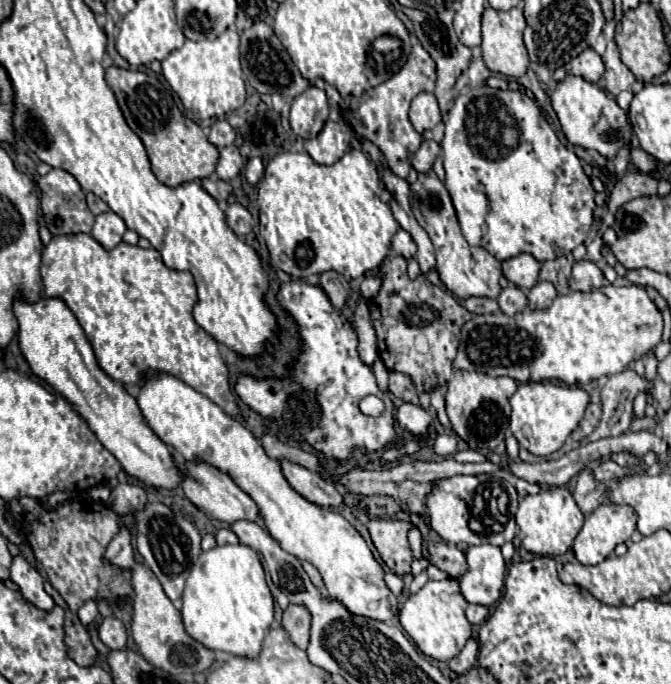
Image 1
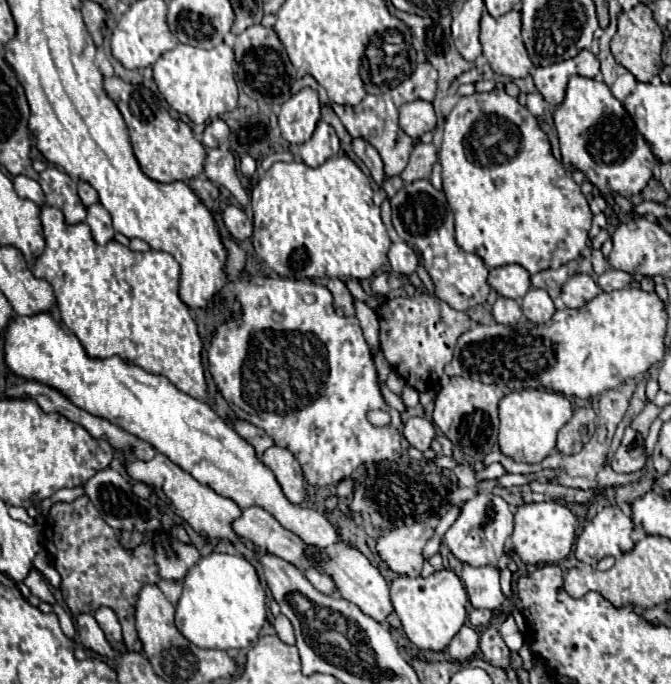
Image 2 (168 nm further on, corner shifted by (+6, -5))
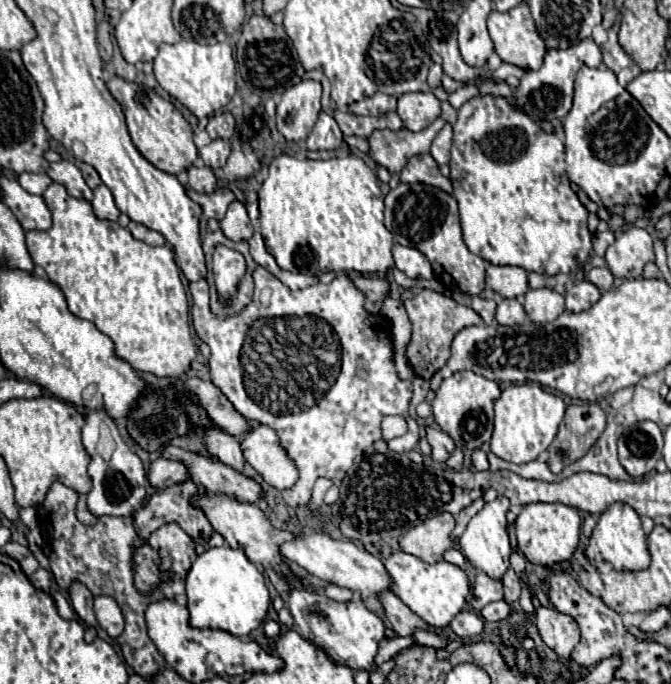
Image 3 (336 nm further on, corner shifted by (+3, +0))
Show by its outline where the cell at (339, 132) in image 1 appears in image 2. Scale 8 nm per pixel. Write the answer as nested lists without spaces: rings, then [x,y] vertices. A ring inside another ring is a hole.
[[[324,120],[318,122],[312,138],[308,142],[304,142],[300,146],[300,158],[316,168],[322,162],[326,162],[330,156],[336,154],[340,149],[340,140],[330,124],[326,124]]]

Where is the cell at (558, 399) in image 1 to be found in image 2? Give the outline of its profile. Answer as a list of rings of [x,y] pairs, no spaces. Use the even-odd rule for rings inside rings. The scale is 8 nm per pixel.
[[[526,388],[510,392],[500,400],[500,450],[516,462],[536,464],[542,462],[554,448],[560,428],[572,418],[572,404],[560,392]]]

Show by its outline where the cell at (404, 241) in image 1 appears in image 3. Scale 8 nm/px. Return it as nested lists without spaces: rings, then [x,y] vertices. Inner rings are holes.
[[[393,247],[393,259],[399,271],[403,271],[411,279],[433,279],[431,263],[425,259],[423,253],[419,253],[415,247]]]

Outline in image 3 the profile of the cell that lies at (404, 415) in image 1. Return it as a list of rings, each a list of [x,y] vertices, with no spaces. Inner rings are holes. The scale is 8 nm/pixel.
[[[429,427],[427,429],[427,441],[429,441],[429,445],[431,445],[431,457],[437,461],[437,463],[445,463],[447,461],[447,457],[453,453],[453,449],[455,449],[455,443],[453,443],[453,439],[445,433],[445,431],[441,431],[441,429],[437,429],[437,427]]]

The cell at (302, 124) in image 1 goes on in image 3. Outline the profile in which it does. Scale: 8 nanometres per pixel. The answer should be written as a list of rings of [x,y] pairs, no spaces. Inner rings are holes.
[[[305,79],[283,91],[277,105],[277,129],[287,141],[305,141],[321,111],[321,83]]]

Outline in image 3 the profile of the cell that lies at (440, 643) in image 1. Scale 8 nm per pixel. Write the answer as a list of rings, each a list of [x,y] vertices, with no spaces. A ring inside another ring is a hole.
[[[393,551],[387,561],[385,569],[389,571],[393,579],[393,593],[423,621],[427,621],[431,627],[447,627],[449,621],[465,607],[465,599],[469,595],[469,579],[467,575],[453,563],[439,561],[435,565],[429,565],[421,559],[417,559],[411,553],[405,551]]]

